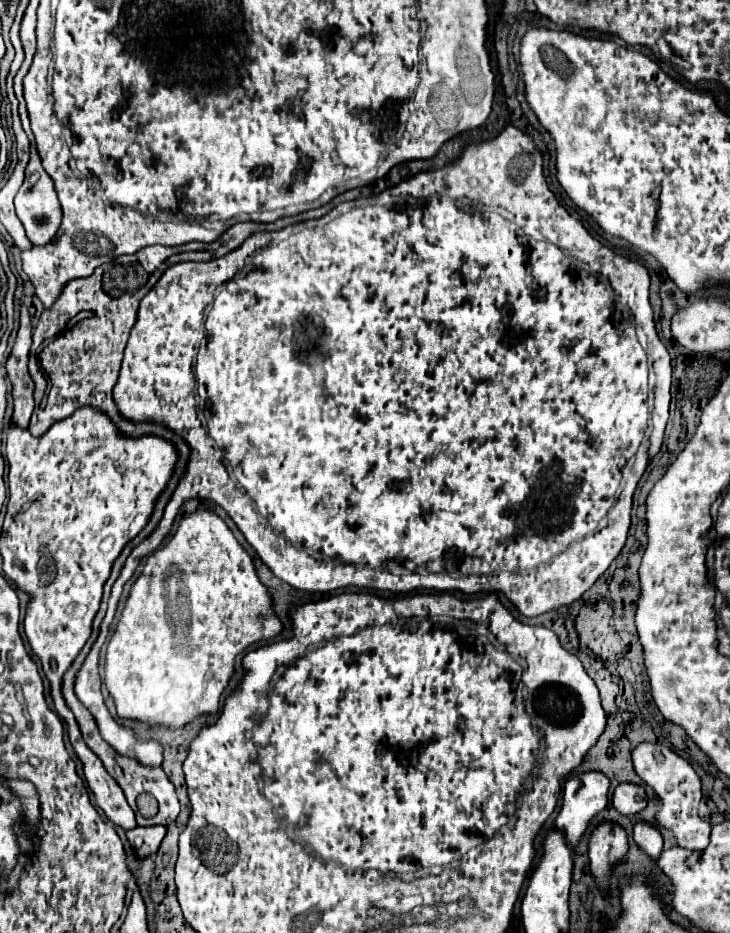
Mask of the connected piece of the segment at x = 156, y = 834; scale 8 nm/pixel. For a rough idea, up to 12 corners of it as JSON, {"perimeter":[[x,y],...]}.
{"perimeter":[[164,825],[134,827],[128,841],[140,857],[154,855],[166,835]]}

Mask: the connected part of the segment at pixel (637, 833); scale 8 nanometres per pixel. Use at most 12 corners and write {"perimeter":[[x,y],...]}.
{"perimeter":[[638,823],[636,845],[656,861],[662,853],[662,835],[656,827]]}

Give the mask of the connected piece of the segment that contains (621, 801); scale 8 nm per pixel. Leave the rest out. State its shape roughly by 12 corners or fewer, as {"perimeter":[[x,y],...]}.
{"perimeter":[[620,783],[612,805],[622,817],[646,809],[646,793],[632,783]]}

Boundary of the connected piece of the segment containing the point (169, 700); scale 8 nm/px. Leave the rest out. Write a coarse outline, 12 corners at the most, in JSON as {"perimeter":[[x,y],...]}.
{"perimeter":[[216,513],[148,557],[106,649],[120,717],[216,713],[282,623]]}

